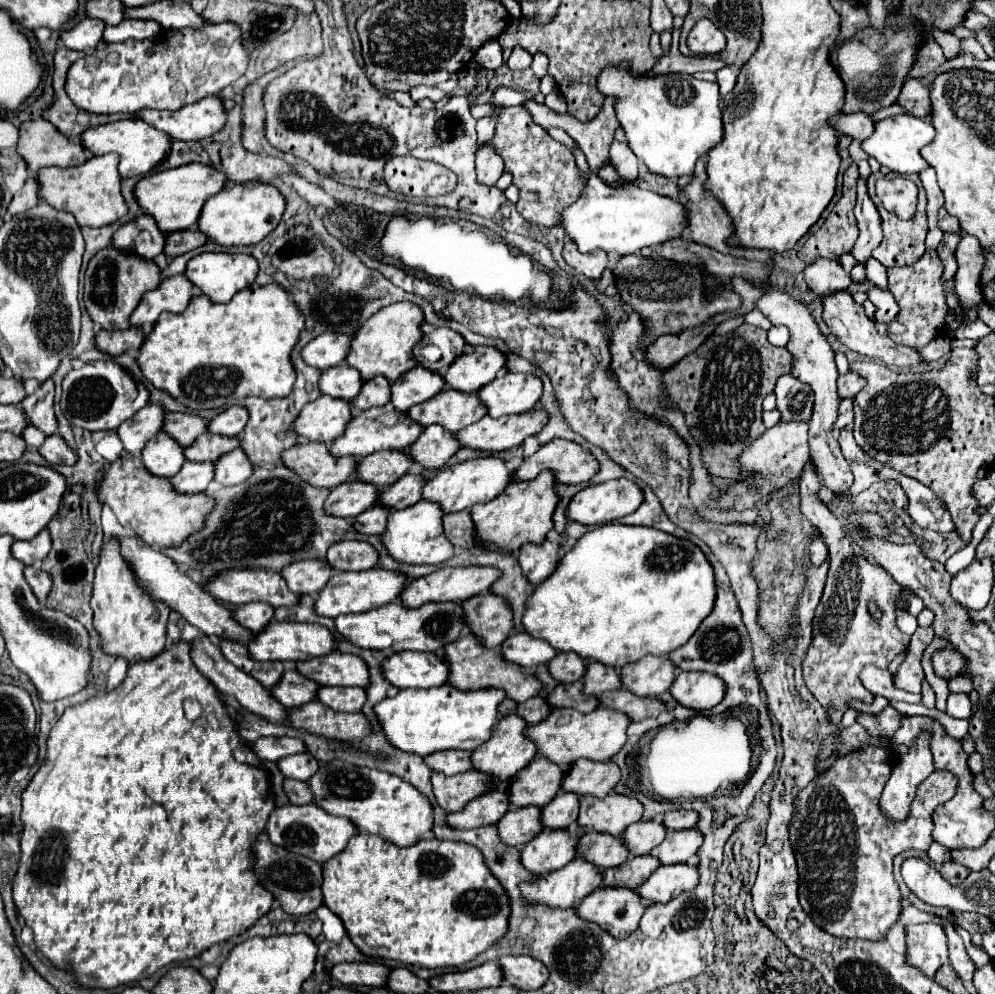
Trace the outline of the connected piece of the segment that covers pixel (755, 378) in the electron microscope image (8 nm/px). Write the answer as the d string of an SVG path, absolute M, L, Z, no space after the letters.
M742 324L740 328L728 332L728 334L712 334L704 344L696 350L684 356L678 364L674 364L662 378L662 384L666 386L670 400L684 410L686 424L690 426L692 436L700 442L704 450L704 462L712 476L728 478L728 480L740 480L740 454L750 446L756 438L760 438L766 432L766 426L762 422L762 400L766 394L774 392L776 380L782 374L788 374L792 364L792 354L786 348L772 346L766 338L766 330Z

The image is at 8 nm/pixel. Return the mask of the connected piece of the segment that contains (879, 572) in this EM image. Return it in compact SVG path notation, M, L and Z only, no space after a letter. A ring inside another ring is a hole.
M808 462L802 476L800 476L800 496L802 496L802 504L800 510L802 514L818 528L824 544L828 546L828 562L830 562L830 570L828 570L828 580L826 580L826 588L824 594L820 598L820 604L816 608L816 616L814 616L814 630L812 630L812 644L808 646L808 652L802 660L802 674L804 674L804 682L808 686L808 690L814 694L814 698L818 698L818 702L828 710L830 720L842 720L844 712L848 710L848 702L852 700L860 700L862 704L872 704L874 694L870 690L864 688L864 684L860 682L860 672L864 666L872 664L876 668L886 668L892 658L896 654L900 654L908 642L910 636L902 634L896 628L896 602L902 598L902 588L900 584L896 584L892 580L892 576L888 576L888 572L884 572L880 566L870 564L862 554L854 552L854 544L850 540L850 536L846 534L842 522L838 518L834 518L834 514L828 510L828 506L824 506L822 498L820 498L820 478L816 478L816 472L812 468L812 464ZM870 604L876 604L878 610L882 612L880 618L874 618L870 614Z

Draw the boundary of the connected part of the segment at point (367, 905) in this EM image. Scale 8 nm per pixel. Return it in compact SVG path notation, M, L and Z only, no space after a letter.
M364 832L354 836L344 852L328 860L322 868L324 906L344 922L350 940L366 956L418 964L424 968L462 966L498 944L508 932L510 898L486 866L484 854L472 844L432 838L400 848L380 836Z

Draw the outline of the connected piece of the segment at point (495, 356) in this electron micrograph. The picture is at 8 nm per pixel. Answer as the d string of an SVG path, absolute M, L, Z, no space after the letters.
M474 346L458 356L446 372L448 386L462 392L478 392L484 384L492 382L500 368L506 366L506 354L496 346Z

